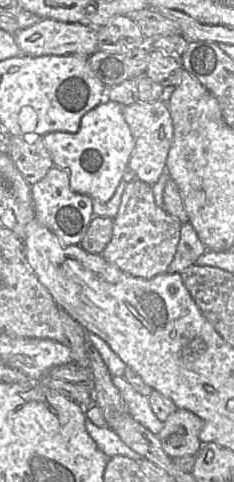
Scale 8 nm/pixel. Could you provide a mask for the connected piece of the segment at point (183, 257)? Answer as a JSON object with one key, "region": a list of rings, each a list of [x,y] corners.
{"region":[[[189,221],[181,224],[180,240],[167,272],[181,274],[183,270],[196,264],[197,259],[206,251],[207,247],[201,242],[192,224]]]}

